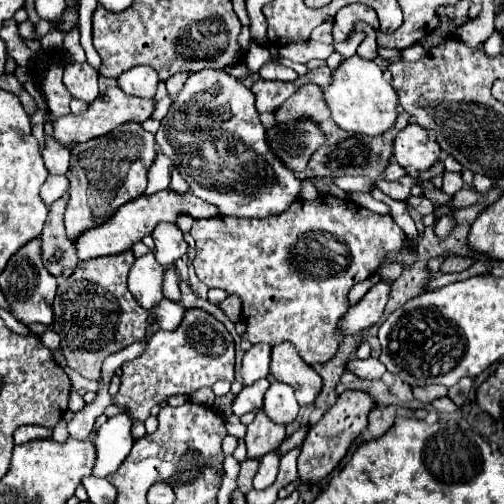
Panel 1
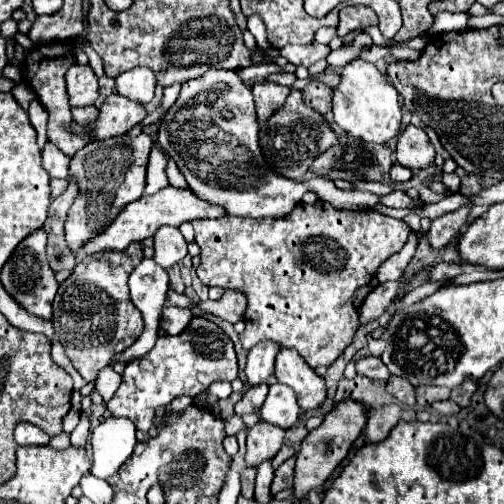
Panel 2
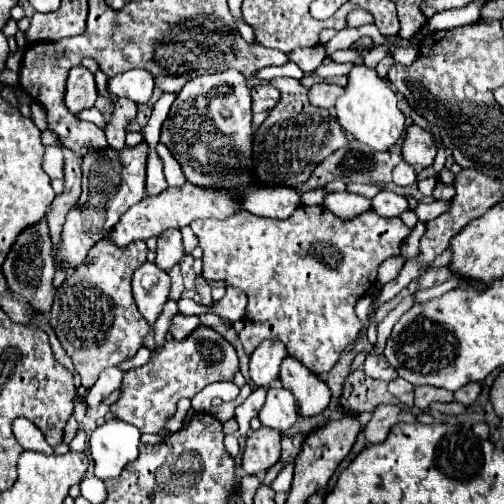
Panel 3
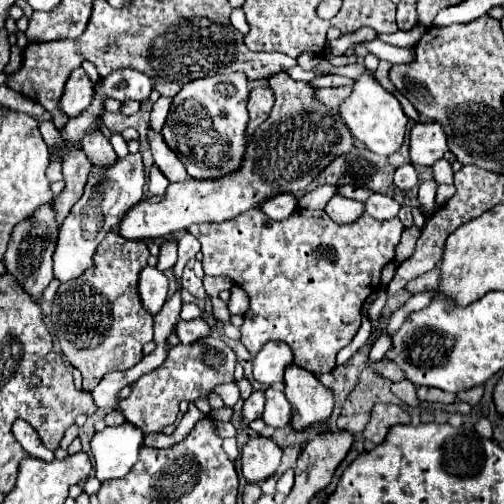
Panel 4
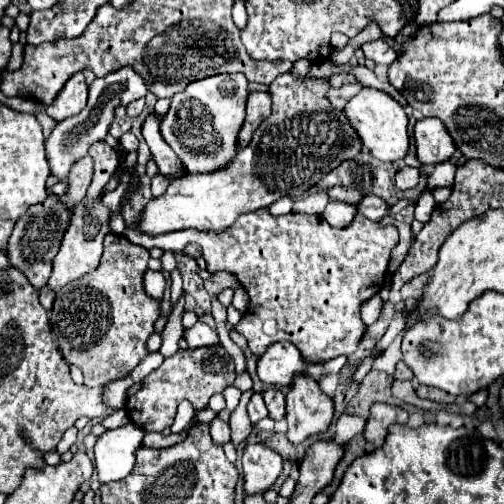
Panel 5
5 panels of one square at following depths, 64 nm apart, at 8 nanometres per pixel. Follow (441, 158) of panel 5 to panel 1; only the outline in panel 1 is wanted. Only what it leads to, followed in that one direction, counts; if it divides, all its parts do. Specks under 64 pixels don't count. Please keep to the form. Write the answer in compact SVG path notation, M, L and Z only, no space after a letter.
M408 124L394 138L394 160L402 168L424 172L440 158L438 142L428 138L428 132L418 124Z

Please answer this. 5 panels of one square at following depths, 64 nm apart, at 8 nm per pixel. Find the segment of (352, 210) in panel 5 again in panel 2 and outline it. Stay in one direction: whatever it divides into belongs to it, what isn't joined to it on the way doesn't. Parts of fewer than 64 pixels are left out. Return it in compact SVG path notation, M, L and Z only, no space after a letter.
M210 68L202 76L188 80L182 84L178 100L172 104L172 108L164 114L160 128L158 128L158 144L160 148L178 164L180 172L184 174L188 188L196 192L202 200L210 204L218 204L226 210L230 216L248 216L248 218L280 218L292 212L292 208L302 200L306 190L318 192L321 201L328 202L334 208L350 208L350 210L360 210L360 208L372 208L378 204L380 196L372 192L348 192L340 190L334 186L334 182L324 178L314 178L306 182L296 182L286 176L276 174L270 168L270 162L264 160L260 142L258 142L258 120L254 112L254 100L250 88L238 78L234 70L216 70Z

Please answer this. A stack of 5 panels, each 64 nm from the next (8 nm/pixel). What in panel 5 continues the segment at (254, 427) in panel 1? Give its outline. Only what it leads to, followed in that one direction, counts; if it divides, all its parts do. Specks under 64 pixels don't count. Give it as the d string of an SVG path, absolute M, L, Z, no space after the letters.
M262 442L246 444L242 456L244 494L264 492L274 486L282 472L282 456Z

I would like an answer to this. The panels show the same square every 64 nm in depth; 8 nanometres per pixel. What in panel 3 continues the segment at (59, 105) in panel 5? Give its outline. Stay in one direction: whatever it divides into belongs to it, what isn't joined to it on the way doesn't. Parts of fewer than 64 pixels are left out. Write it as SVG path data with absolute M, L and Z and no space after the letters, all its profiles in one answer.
M74 66L66 82L66 106L72 114L94 106L98 96L94 74L84 66Z

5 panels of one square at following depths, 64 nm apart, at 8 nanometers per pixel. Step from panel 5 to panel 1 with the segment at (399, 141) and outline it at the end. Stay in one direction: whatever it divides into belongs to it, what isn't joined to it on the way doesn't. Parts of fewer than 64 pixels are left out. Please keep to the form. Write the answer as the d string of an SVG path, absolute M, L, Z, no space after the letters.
M358 54L344 58L340 62L340 66L332 72L330 84L322 88L322 94L332 112L332 120L348 132L378 136L378 134L384 134L388 128L392 128L398 116L396 90L384 78L384 72L378 68L374 60L360 58Z

